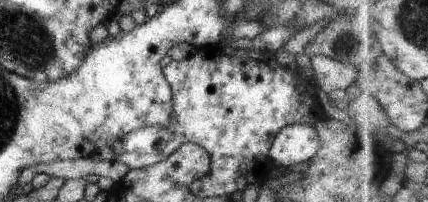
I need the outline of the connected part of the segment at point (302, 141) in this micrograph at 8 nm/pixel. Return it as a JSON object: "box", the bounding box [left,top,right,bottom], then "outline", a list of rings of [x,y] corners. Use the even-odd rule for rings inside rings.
{"box":[268,124,318,167],"outline":[[[289,124],[273,138],[268,156],[275,166],[291,167],[309,161],[318,147],[318,133],[314,124]]]}

